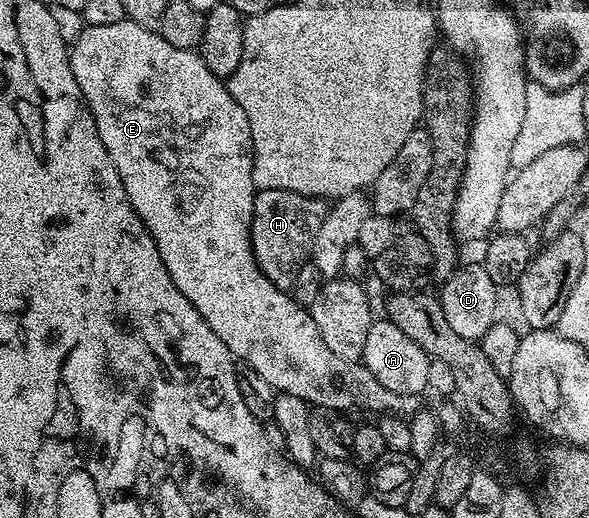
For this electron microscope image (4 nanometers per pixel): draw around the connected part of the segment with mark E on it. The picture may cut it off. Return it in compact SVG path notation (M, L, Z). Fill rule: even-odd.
M126 20L119 24L86 25L78 38L69 46L69 63L71 72L75 72L75 84L79 84L79 92L85 99L85 105L93 113L99 140L103 140L107 152L119 172L119 180L123 180L123 188L127 192L129 203L133 205L135 212L151 232L151 236L159 248L159 256L163 256L163 264L167 264L167 272L171 276L175 288L179 288L179 292L183 292L183 296L187 296L187 300L191 300L191 304L197 309L199 316L203 316L203 320L207 320L211 332L215 332L215 336L219 336L219 340L223 340L223 344L238 363L246 362L244 365L267 380L275 391L299 396L313 408L322 406L325 410L337 410L333 412L349 412L345 410L353 409L378 410L378 415L381 416L412 416L422 409L423 402L420 397L391 392L391 388L383 388L383 384L379 384L379 380L375 380L375 376L371 376L371 372L360 361L348 362L337 358L335 352L331 352L331 348L327 348L327 340L323 340L312 313L306 307L298 304L292 293L286 292L282 287L274 284L258 268L253 255L253 242L249 239L255 208L251 124L247 120L247 112L243 112L243 108L239 108L239 104L231 96L228 85L210 72L197 50L175 48L175 44L167 44L167 40L163 40L163 36L156 29Z

